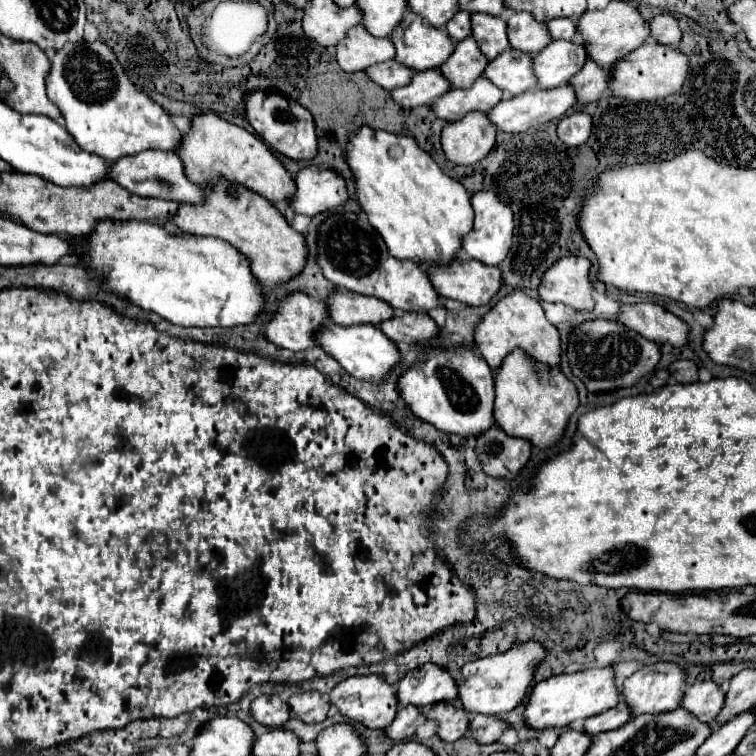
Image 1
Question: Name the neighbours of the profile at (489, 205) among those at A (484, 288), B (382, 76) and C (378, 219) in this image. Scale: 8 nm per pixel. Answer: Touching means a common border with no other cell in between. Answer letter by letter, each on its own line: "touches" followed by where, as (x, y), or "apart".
A: touches (483, 262)
B: apart
C: touches (472, 222)

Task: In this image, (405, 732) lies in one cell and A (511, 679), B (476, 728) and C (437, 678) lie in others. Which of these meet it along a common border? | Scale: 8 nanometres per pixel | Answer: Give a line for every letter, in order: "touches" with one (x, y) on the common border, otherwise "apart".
A: apart
B: apart
C: touches (409, 704)

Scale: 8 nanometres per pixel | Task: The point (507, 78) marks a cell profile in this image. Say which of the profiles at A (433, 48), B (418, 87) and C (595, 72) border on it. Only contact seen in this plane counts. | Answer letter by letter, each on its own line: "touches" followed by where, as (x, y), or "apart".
A: apart
B: apart
C: apart

